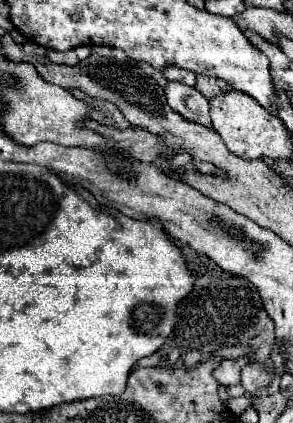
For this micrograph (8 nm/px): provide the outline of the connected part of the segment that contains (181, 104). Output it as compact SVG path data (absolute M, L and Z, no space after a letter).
M169 81L165 87L165 97L169 107L187 121L211 127L209 101L195 87L183 85L179 81Z

